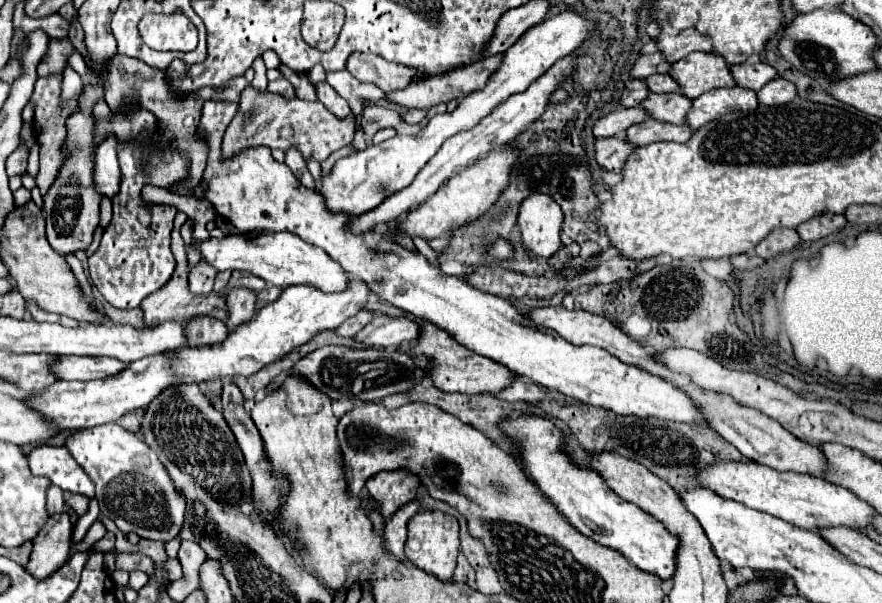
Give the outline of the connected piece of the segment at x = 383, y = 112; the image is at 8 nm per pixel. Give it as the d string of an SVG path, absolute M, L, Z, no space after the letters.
M370 106L362 112L362 128L366 132L368 138L372 138L378 130L386 128L386 126L392 126L396 128L398 134L406 134L406 130L410 134L416 132L416 126L408 126L394 110L388 110L388 108L380 108L380 106Z

